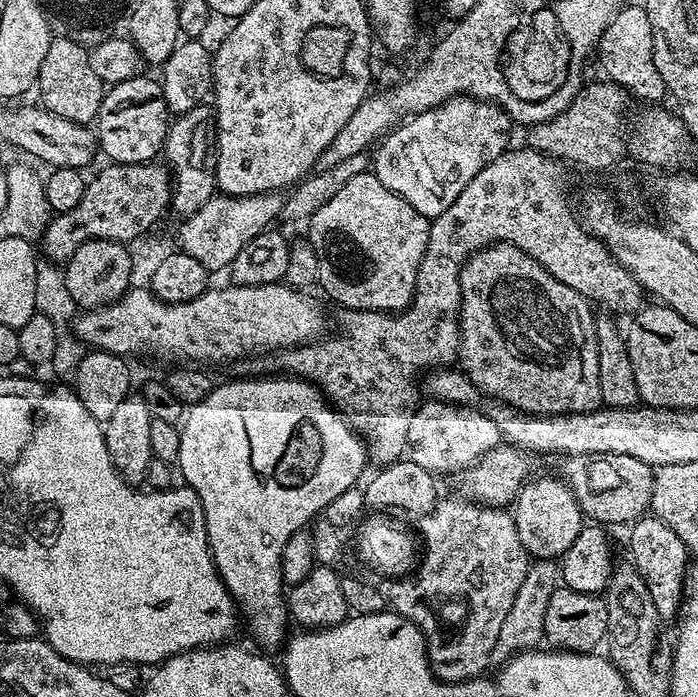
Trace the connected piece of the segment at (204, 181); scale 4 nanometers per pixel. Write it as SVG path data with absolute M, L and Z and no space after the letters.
M207 103L200 104L197 108L191 108L188 112L179 113L169 123L168 133L164 139L162 149L163 159L171 169L172 197L171 211L176 211L180 218L194 214L201 208L211 196L217 195L216 186L216 117L213 109Z

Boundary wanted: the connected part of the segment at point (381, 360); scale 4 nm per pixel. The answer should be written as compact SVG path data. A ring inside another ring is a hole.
M521 146L509 147L507 152L498 154L498 158L494 158L494 162L490 162L482 170L478 170L478 174L474 174L474 178L470 178L466 190L462 190L462 194L458 194L458 198L454 198L454 202L450 202L450 206L446 206L446 210L442 210L442 214L438 214L428 225L428 241L426 242L426 254L422 254L422 262L418 266L418 278L416 279L416 292L412 296L412 300L408 303L407 308L403 312L397 314L395 312L357 312L355 310L344 310L340 316L340 336L332 336L329 340L325 338L317 339L311 344L301 344L297 347L290 348L279 353L280 364L285 373L291 374L293 377L309 381L320 389L321 393L329 401L335 402L337 405L348 404L350 411L356 415L354 419L355 427L358 429L359 435L362 437L367 449L368 459L376 466L385 466L387 464L395 464L397 460L405 455L408 446L408 435L410 434L410 418L414 418L418 407L418 399L416 400L416 392L418 396L418 376L416 380L416 372L423 373L428 369L438 369L445 366L452 366L457 363L460 355L460 271L464 263L470 259L473 254L479 252L481 248L488 247L489 244L513 244L522 248L526 254L530 254L530 258L534 258L534 262L538 262L551 276L558 282L562 282L566 286L570 286L570 290L578 290L578 294L582 294L585 300L593 305L605 304L607 311L612 314L616 312L628 312L627 314L635 314L645 307L646 293L623 266L613 260L612 255L608 253L608 248L601 240L595 240L589 232L580 223L577 213L568 209L568 196L564 193L564 176L560 173L561 165L557 163L551 156L546 156L542 152L535 152L534 149Z

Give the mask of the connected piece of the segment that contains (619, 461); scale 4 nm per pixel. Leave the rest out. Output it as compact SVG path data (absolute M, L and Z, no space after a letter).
M590 454L569 456L563 461L559 475L574 494L580 511L589 521L600 526L631 525L649 511L654 490L654 469L630 454Z

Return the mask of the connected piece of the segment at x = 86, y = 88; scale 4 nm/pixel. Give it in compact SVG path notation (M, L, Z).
M53 38L42 60L36 92L40 94L41 107L68 121L91 125L100 112L105 87L103 77L93 71L89 62L89 49L66 38Z

